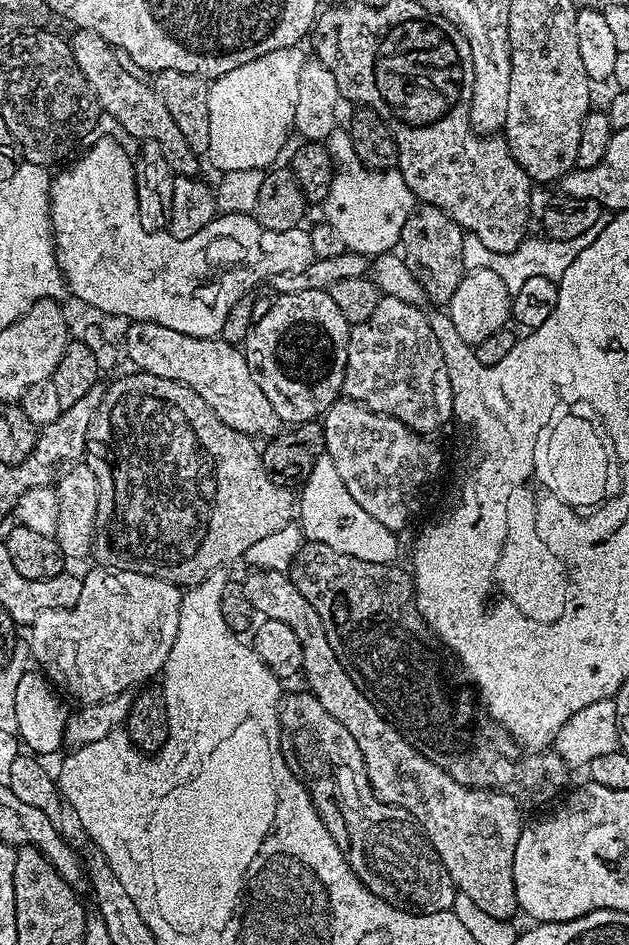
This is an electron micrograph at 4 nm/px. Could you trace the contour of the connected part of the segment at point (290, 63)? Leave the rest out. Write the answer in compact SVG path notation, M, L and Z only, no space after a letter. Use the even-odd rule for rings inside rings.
M303 47L279 48L278 50L270 50L270 54L262 54L262 58L254 58L254 62L246 62L246 66L238 66L234 70L230 70L226 74L215 77L208 86L208 105L210 106L210 146L206 153L207 159L212 159L212 164L216 168L220 168L221 173L233 172L234 170L268 170L277 163L276 160L280 156L280 151L284 148L284 143L288 140L288 135L294 132L294 106L298 102L298 74L302 70L306 59L306 53Z

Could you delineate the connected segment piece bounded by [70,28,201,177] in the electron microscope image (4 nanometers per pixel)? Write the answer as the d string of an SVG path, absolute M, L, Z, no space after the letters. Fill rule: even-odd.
M75 29L70 36L70 45L74 62L78 62L78 70L82 70L82 78L94 90L94 98L98 102L101 113L105 117L120 123L120 128L128 136L133 136L136 142L153 140L158 142L162 150L162 158L166 158L170 170L176 176L199 177L201 157L182 138L174 118L166 111L162 98L152 89L147 79L141 78L132 68L121 65L111 44L102 38L102 34L94 34L94 30ZM144 79L144 80L139 80Z

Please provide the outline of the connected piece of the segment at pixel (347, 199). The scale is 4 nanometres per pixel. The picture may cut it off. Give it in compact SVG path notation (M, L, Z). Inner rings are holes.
M333 131L326 145L334 171L328 197L322 201L323 219L338 230L347 251L361 252L369 258L393 251L400 244L400 231L406 226L406 218L414 207L414 197L410 186L406 186L404 175L398 170L367 168L358 154L354 154L347 131Z

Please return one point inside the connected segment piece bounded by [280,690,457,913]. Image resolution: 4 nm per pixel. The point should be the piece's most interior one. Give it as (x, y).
(388, 851)

